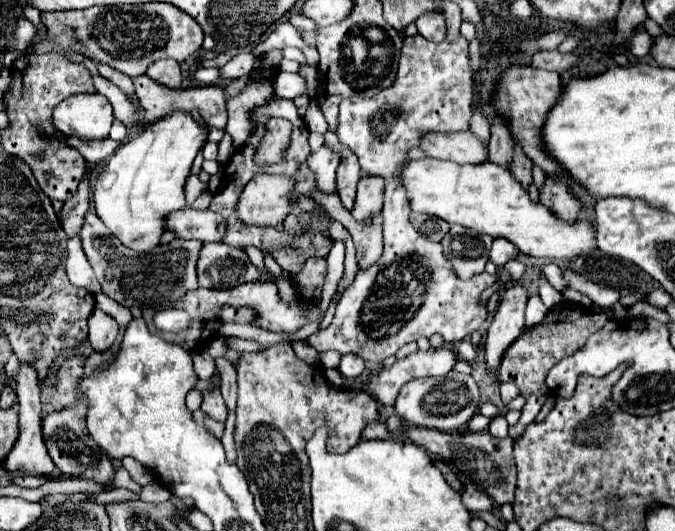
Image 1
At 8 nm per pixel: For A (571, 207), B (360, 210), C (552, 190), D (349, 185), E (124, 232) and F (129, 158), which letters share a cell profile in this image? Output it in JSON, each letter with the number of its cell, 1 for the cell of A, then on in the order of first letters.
{"A":1,"B":2,"C":1,"D":3,"E":4,"F":4}

